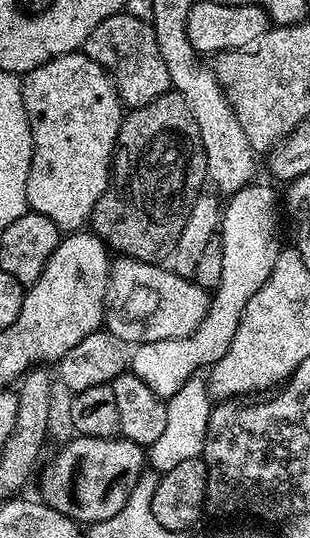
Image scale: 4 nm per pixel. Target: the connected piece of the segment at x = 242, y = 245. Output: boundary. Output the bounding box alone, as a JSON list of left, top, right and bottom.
[130,185,282,398]

